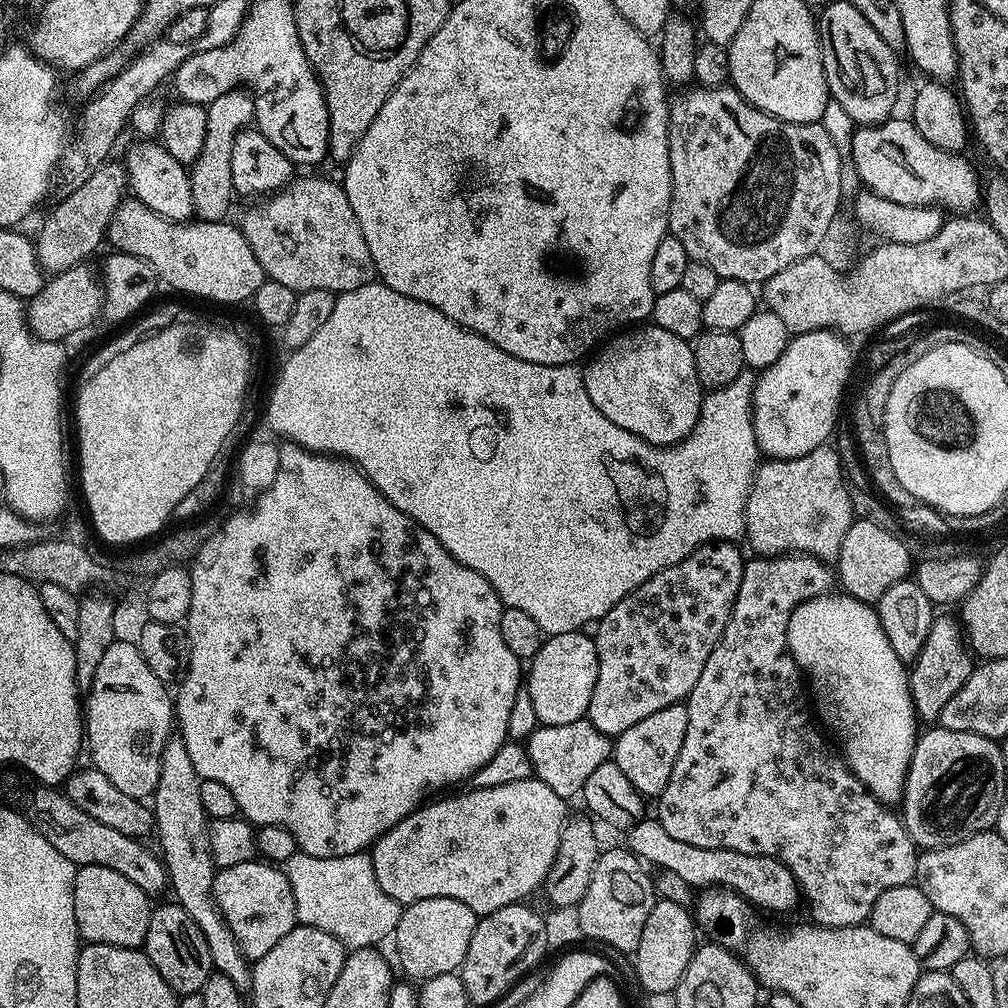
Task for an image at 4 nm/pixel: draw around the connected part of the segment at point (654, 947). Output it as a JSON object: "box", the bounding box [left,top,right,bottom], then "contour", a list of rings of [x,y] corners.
{"box":[634,899,698,993],"contour":[[[657,899],[650,910],[650,918],[646,918],[646,926],[642,926],[642,939],[638,941],[638,950],[634,954],[636,980],[644,987],[645,993],[675,993],[682,974],[686,974],[692,953],[698,947],[696,928],[697,921],[685,905]]]}

